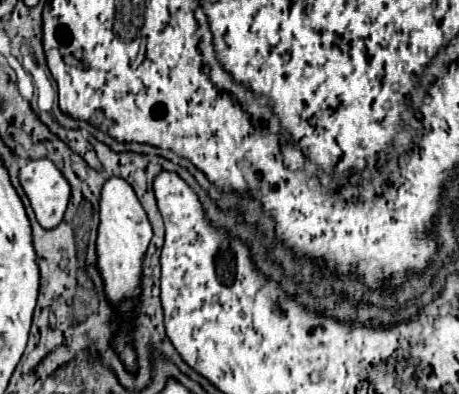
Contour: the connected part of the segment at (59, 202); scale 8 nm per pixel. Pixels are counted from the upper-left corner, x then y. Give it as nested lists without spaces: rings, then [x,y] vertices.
[[[48,158],[28,160],[20,168],[20,184],[40,226],[46,230],[56,228],[64,218],[70,200],[70,184],[56,164]]]

